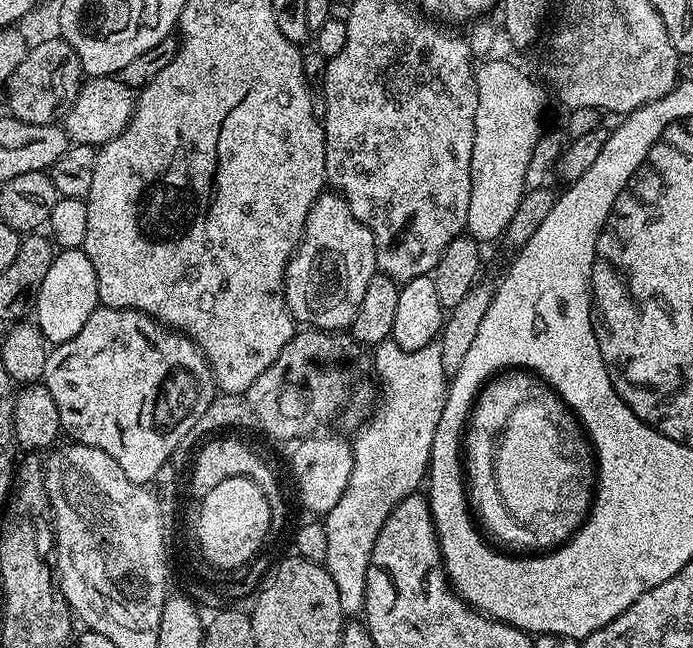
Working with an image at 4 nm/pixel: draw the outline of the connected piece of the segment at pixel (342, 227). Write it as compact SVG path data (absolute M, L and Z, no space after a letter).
M331 190L321 192L314 206L310 206L300 245L288 259L284 275L284 297L293 320L297 325L318 328L321 332L351 329L366 286L377 272L371 230L354 218L343 196Z

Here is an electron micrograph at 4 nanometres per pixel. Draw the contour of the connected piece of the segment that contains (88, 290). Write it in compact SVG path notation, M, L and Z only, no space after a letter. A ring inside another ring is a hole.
M66 248L57 251L50 262L50 270L46 270L46 278L42 278L34 305L34 323L49 345L55 346L74 338L99 304L98 278L90 258L83 248Z

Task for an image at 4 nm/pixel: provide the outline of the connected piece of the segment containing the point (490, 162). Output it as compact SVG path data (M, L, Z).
M488 58L476 68L476 85L478 86L478 110L476 111L476 121L474 122L474 150L472 151L472 161L470 162L470 210L468 211L467 235L477 242L484 240L499 241L504 235L506 226L510 226L510 218L514 218L514 210L518 210L518 202L524 197L526 183L524 179L528 176L528 167L532 164L532 151L536 148L536 143L540 140L540 119L544 116L544 96L546 88L543 83L531 80L522 69L516 64L511 64L508 60L492 60Z

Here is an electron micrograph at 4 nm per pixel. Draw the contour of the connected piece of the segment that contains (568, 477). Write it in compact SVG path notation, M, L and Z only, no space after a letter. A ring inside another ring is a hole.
M508 370L488 381L476 396L476 403L472 405L472 411L464 430L462 441L462 467L466 473L466 495L470 501L471 511L478 521L479 527L489 537L497 536L508 544L517 544L520 548L532 548L528 550L552 550L557 546L572 539L584 521L588 519L588 513L592 507L596 485L598 483L598 465L594 455L594 449L571 408L561 400L559 394L534 372L527 370Z

